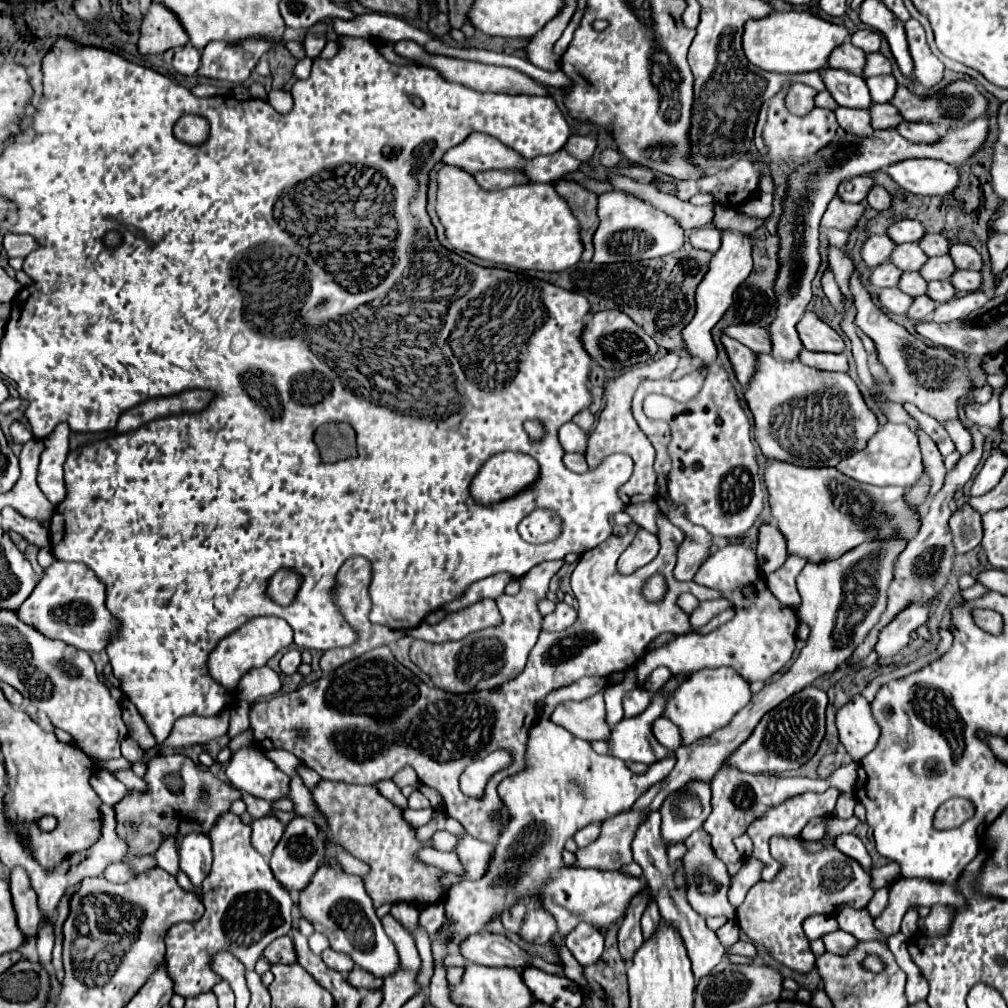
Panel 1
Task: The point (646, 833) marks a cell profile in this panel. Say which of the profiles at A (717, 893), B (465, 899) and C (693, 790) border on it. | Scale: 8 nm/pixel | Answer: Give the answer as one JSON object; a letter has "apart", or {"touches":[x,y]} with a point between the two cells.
{"A":{"touches":[692,906]},"B":{"touches":[646,882]},"C":{"touches":[660,829]}}

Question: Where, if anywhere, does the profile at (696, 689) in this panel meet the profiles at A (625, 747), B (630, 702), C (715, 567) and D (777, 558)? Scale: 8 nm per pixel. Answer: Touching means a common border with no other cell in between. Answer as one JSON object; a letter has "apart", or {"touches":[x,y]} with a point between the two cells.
{"A":{"touches":[665,706]},"B":"apart","C":{"touches":[723,666]},"D":"apart"}

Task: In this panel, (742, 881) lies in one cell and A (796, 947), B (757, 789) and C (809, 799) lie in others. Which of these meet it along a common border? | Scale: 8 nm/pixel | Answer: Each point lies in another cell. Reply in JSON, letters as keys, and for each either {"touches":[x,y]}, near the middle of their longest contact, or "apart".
{"A":{"touches":[747,892]},"B":{"touches":[740,868]},"C":{"touches":[762,864]}}

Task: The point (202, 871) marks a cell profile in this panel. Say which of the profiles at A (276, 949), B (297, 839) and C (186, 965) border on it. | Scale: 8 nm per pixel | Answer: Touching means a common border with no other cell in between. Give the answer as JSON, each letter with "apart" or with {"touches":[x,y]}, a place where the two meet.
{"A":"apart","B":"apart","C":{"touches":[212,859]}}

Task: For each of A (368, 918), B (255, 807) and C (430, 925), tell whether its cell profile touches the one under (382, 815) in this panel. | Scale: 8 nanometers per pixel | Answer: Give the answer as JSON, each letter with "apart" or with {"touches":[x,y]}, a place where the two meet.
{"A":{"touches":[368,893]},"B":"apart","C":{"touches":[430,905]}}

